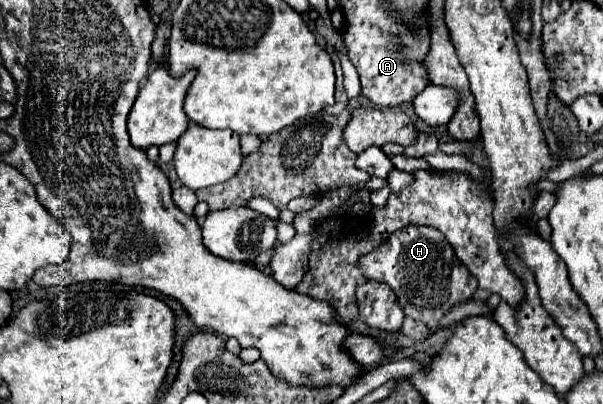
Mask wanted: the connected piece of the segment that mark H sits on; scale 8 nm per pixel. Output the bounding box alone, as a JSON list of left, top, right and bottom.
[358,225,478,331]

